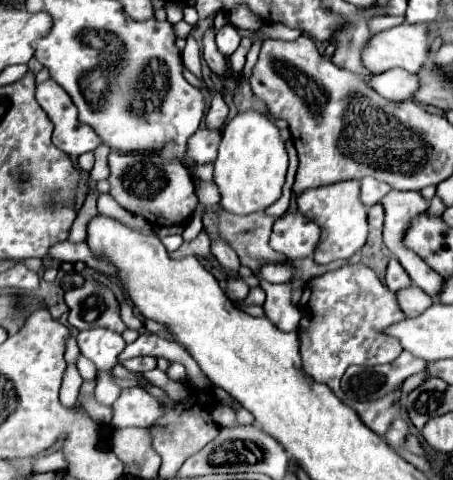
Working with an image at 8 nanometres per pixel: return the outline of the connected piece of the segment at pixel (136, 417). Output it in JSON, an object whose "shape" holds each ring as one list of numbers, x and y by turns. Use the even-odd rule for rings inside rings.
{"shape":[[122,389,120,397,112,405,111,425,116,429,148,427,160,417,160,413,162,413,160,409,162,407,148,391]]}

